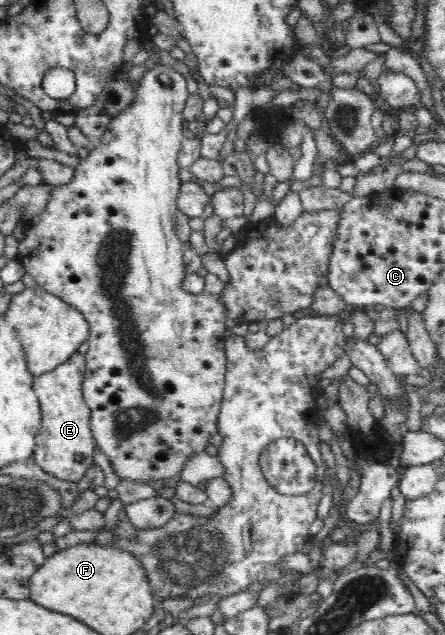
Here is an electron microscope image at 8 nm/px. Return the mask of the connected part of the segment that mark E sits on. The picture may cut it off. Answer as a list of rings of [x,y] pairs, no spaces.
[[[72,354],[54,370],[35,377],[33,389],[42,409],[42,423],[35,436],[34,459],[46,473],[64,481],[78,482],[89,466],[97,446],[91,432],[91,410],[83,397],[85,355]]]

